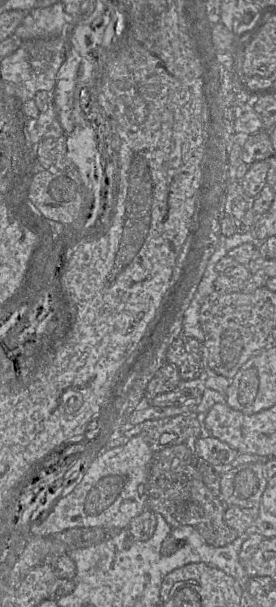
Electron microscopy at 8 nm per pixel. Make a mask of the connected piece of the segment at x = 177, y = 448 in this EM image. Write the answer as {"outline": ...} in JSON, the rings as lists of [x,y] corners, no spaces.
{"outline":[[[182,443],[154,452],[146,484],[147,509],[161,514],[172,527],[194,527],[211,546],[222,547],[240,534],[224,520],[226,505],[204,483],[197,469],[197,456],[191,443]]]}

